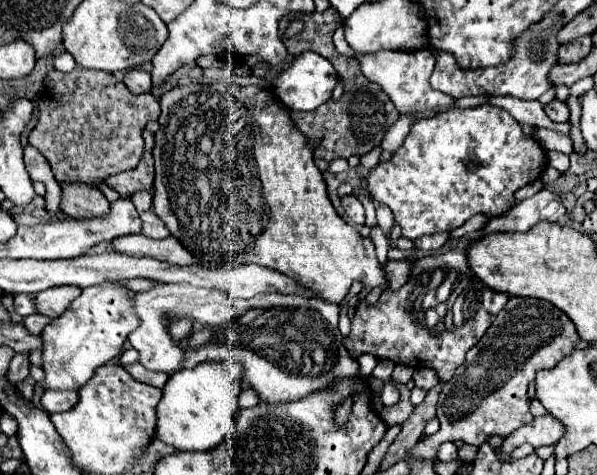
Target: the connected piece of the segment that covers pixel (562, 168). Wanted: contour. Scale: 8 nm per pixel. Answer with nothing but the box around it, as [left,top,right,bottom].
[547,152,569,174]

